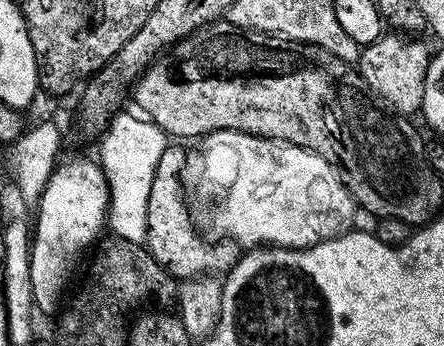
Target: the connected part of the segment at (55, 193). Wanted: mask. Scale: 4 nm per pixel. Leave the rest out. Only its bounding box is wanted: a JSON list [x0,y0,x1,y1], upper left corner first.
[31,156,108,313]

